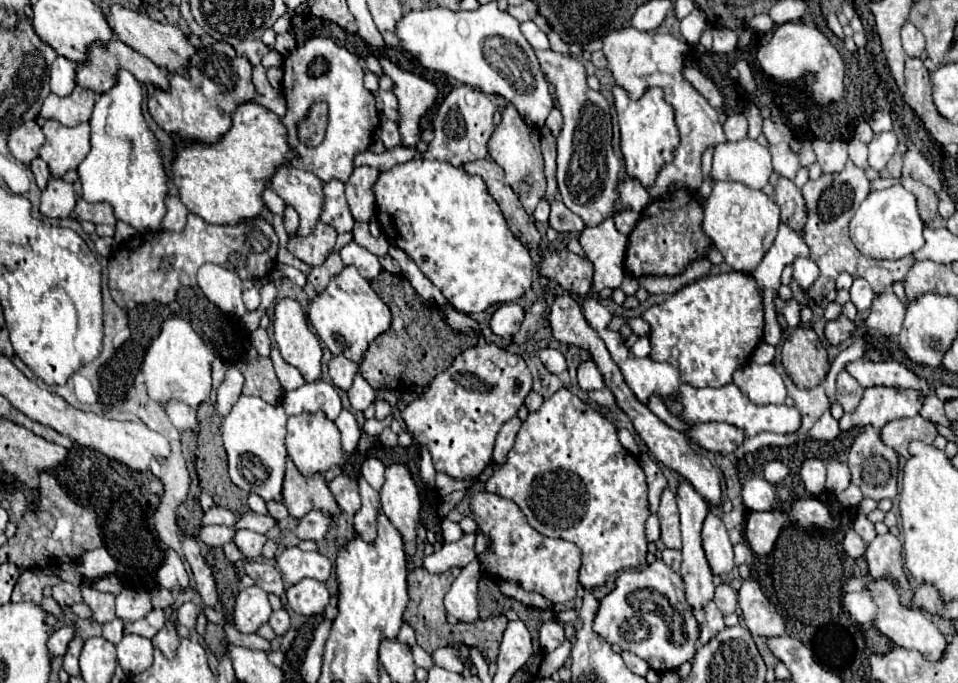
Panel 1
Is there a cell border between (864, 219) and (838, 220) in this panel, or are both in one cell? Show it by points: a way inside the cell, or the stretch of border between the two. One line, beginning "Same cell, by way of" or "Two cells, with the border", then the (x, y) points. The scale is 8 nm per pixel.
Two cells, with the border (871, 190), (868, 197), (858, 207), (854, 218), (849, 224), (849, 234), (857, 250), (874, 259), (894, 260), (916, 254)

